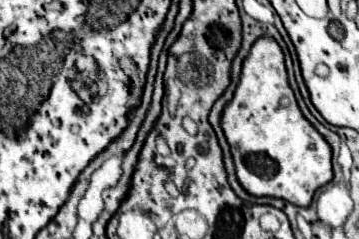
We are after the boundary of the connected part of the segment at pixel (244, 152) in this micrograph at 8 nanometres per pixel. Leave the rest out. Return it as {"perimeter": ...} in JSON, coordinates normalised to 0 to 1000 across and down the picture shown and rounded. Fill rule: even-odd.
{"perimeter":[[[716,159],[694,209],[694,234],[677,251],[677,285],[671,285],[671,318],[666,318],[666,351],[655,368],[655,393],[643,410],[643,427],[621,452],[616,469],[616,536],[621,536],[621,561],[638,594],[638,619],[643,619],[643,644],[649,644],[649,678],[655,678],[655,711],[660,711],[660,745],[666,745],[666,770],[682,787],[682,803],[694,803],[699,820],[760,820],[760,828],[788,828],[822,862],[861,862],[866,837],[872,837],[872,812],[883,787],[905,778],[922,745],[928,745],[928,703],[922,703],[922,611],[905,594],[905,577],[844,494],[827,427],[822,427],[822,402],[816,402],[816,377],[799,343],[799,301],[794,301],[794,251],[788,251],[788,218],[777,201],[777,184],[760,167],[760,159]]]}

